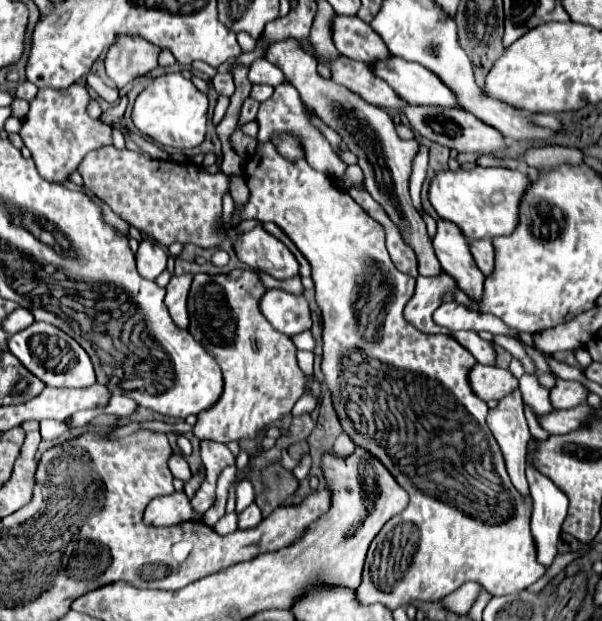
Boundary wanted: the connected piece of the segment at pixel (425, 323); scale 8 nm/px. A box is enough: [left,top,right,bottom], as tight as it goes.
[406,271,479,335]

